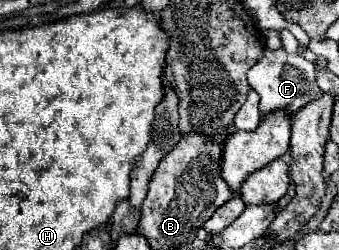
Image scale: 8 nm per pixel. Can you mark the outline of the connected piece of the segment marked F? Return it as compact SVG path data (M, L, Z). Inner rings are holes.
M265 50L263 58L247 72L249 86L261 96L259 110L261 116L283 110L287 114L299 112L305 104L321 96L321 88L315 82L315 66L299 54L287 54L285 50Z

